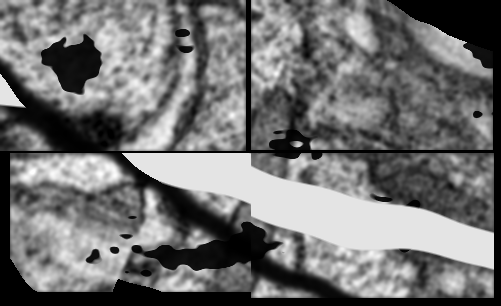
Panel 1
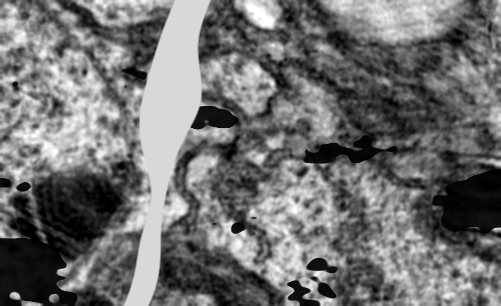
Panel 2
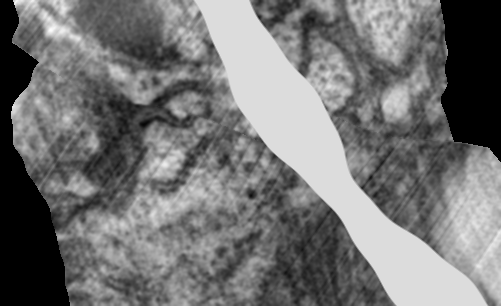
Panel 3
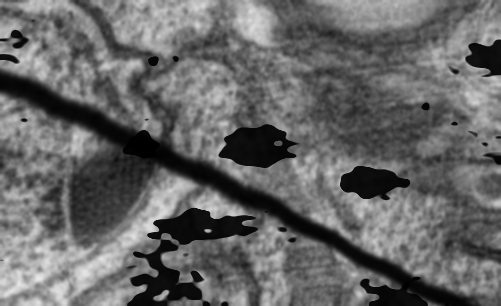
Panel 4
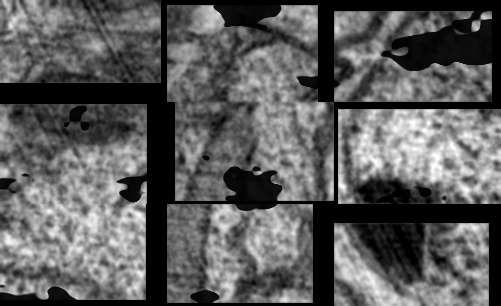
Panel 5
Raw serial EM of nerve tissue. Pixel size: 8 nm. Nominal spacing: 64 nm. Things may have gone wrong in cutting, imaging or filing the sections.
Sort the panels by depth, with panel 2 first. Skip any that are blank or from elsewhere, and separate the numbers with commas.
2, 3, 4, 5, 1

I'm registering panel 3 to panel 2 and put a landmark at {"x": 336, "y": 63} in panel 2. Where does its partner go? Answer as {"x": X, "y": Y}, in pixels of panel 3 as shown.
{"x": 392, "y": 187}

